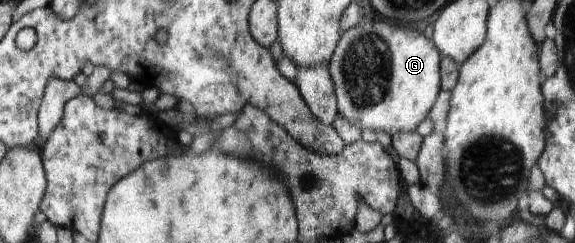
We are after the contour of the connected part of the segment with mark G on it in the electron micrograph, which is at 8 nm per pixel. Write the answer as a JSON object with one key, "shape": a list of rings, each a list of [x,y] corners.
{"shape":[[[383,19],[365,21],[357,27],[343,31],[334,54],[328,63],[335,96],[339,104],[339,117],[357,129],[373,129],[390,136],[401,132],[415,132],[417,125],[431,113],[443,87],[439,87],[440,52],[434,43],[417,33],[413,27],[395,27]]]}

